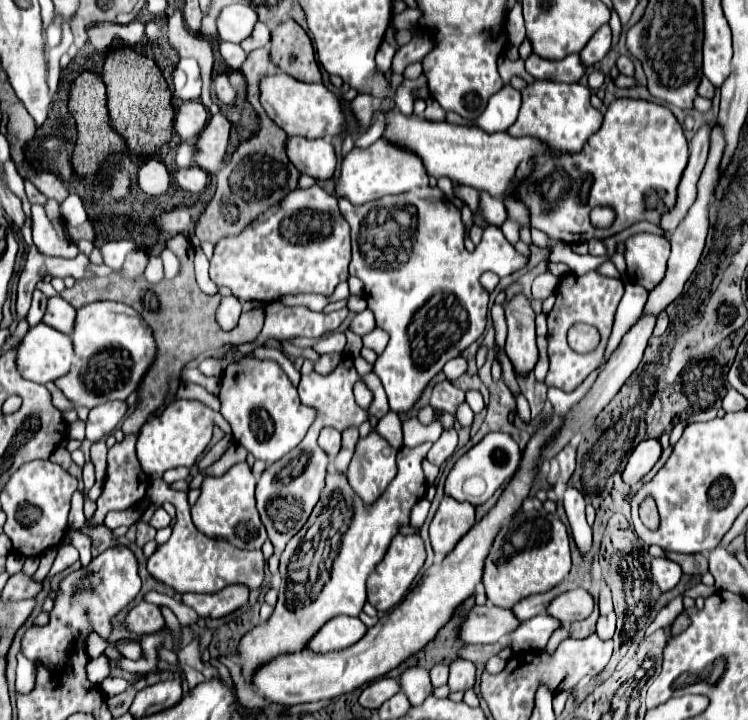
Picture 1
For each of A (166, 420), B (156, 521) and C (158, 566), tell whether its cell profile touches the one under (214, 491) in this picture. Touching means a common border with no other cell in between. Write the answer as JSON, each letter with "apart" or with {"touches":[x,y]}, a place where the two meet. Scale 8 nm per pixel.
{"A":"apart","B":"apart","C":{"touches":[216,537]}}

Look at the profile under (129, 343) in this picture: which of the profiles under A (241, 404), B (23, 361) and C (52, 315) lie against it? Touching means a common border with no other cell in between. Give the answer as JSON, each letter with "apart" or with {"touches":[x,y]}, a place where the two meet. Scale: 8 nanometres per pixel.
{"A":"apart","B":{"touches":[71,359]},"C":{"touches":[74,322]}}

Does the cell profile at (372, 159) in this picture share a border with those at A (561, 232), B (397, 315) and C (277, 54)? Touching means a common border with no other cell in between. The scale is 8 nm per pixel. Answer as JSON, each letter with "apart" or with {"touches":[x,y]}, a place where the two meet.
{"A":{"touches":[408,151]},"B":{"touches":[382,197]},"C":"apart"}

